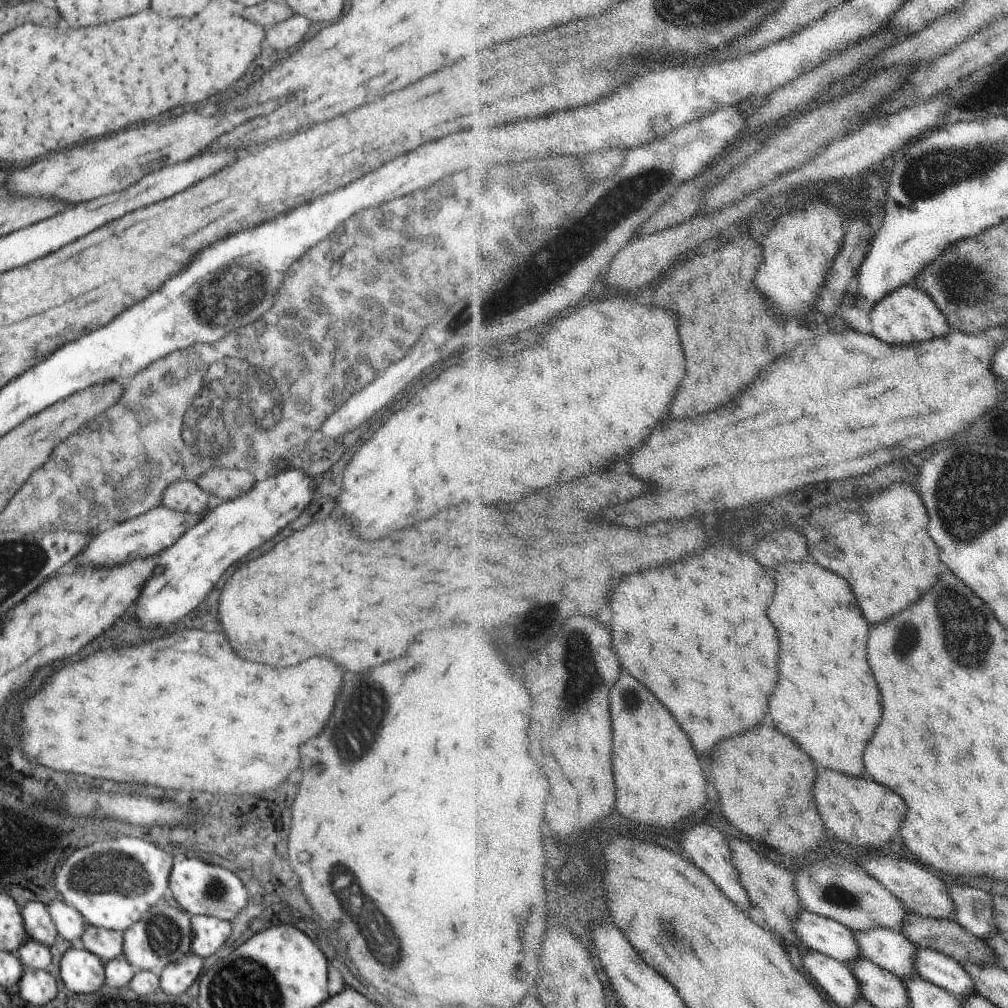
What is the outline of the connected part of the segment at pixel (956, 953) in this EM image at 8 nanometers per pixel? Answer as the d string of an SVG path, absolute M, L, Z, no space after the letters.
M910 911L908 922L906 922L902 933L914 943L914 946L940 952L940 954L952 958L955 962L959 962L960 965L964 962L970 962L970 964L990 964L990 966L1000 967L996 956L992 954L992 950L981 939L964 930L953 919L938 920L923 917L917 912Z

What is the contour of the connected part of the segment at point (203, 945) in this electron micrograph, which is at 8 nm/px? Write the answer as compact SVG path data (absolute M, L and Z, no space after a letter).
M192 915L190 930L192 930L190 952L204 959L222 948L222 944L230 939L232 934L230 922L214 916Z

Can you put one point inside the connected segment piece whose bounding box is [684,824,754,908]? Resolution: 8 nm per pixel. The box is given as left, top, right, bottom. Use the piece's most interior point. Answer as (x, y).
(708, 847)

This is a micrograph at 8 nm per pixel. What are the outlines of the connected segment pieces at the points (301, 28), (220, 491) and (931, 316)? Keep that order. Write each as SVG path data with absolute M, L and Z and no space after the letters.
M293 14L288 20L279 22L268 30L266 42L274 50L290 50L304 40L304 34L310 28L310 21L301 14Z
M228 466L210 468L198 478L197 486L202 488L215 502L231 501L248 490L252 490L257 479L252 472L242 469L229 469Z
M914 284L903 286L893 295L885 297L874 309L872 324L874 324L874 334L882 336L884 340L890 340L892 344L922 342L946 334L950 330L946 316L938 310L929 293Z

